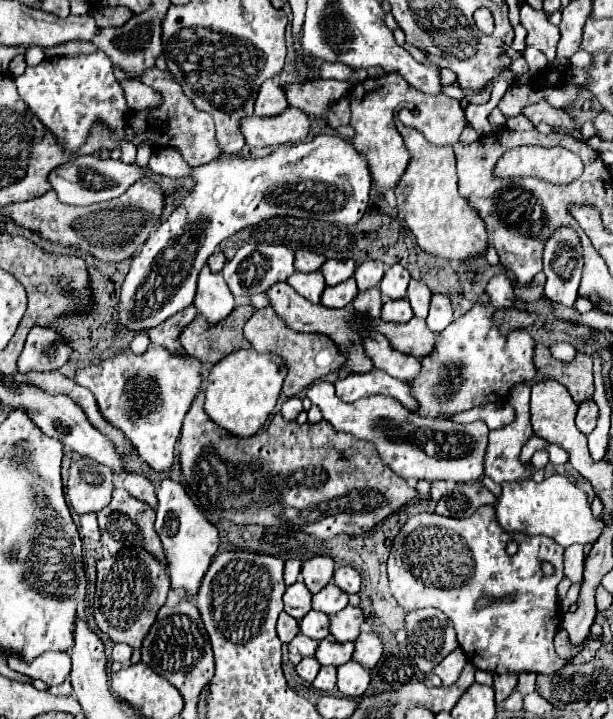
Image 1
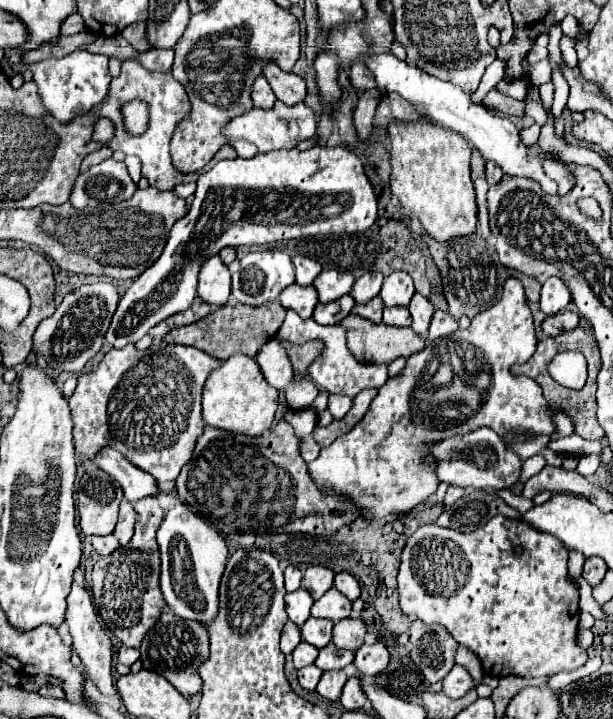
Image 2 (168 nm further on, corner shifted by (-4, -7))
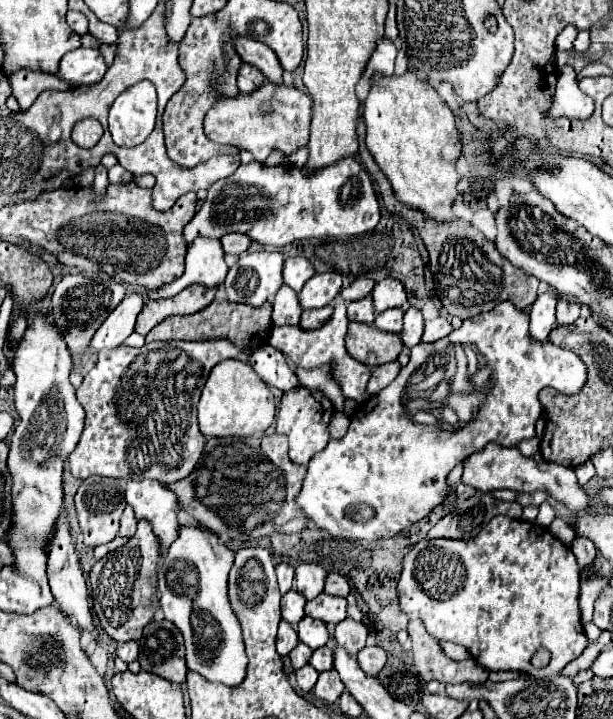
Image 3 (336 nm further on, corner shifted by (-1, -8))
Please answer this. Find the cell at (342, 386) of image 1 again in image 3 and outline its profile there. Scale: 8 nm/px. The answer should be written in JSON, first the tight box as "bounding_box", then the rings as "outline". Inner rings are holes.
{"bounding_box":[268,302,372,404],"outline":[[[336,302],[336,310],[332,314],[332,318],[316,328],[316,330],[302,330],[302,326],[274,326],[272,332],[270,332],[270,338],[268,342],[282,350],[296,368],[306,368],[306,370],[312,370],[312,368],[318,368],[322,364],[330,364],[330,378],[334,382],[338,382],[342,394],[346,398],[352,398],[356,400],[358,404],[366,402],[368,394],[366,394],[366,382],[370,380],[372,376],[372,368],[362,364],[362,362],[356,362],[354,358],[350,358],[350,354],[346,352],[344,348],[344,336],[346,336],[348,330],[348,318],[347,307],[344,302]]]}

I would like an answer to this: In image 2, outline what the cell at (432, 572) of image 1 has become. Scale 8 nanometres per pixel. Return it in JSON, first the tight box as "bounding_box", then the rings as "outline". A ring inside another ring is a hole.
{"bounding_box":[399,517,587,677],"outline":[[[493,517],[485,527],[473,531],[473,533],[457,533],[453,529],[445,529],[439,525],[423,525],[419,527],[407,541],[403,555],[401,555],[401,567],[399,567],[399,605],[401,611],[407,613],[407,617],[411,621],[421,619],[423,623],[437,623],[441,627],[445,627],[453,639],[465,647],[469,647],[483,663],[483,671],[487,675],[493,677],[505,677],[505,675],[519,675],[519,677],[543,677],[543,675],[555,675],[561,671],[573,671],[581,665],[585,665],[587,661],[587,649],[583,649],[577,643],[577,625],[579,625],[579,589],[577,583],[573,579],[569,579],[569,571],[567,571],[567,549],[565,545],[549,535],[543,533],[531,525],[527,525],[525,521],[515,521],[515,519],[507,519],[507,517]],[[515,547],[521,547],[523,553],[515,553]]]}

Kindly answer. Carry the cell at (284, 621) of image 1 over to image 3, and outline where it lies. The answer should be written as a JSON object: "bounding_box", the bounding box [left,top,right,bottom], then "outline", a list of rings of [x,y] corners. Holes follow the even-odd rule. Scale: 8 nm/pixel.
{"bounding_box":[276,620,298,656],"outline":[[[282,620],[280,622],[280,628],[278,628],[278,638],[276,638],[276,650],[280,656],[286,656],[290,654],[290,650],[298,644],[298,634],[296,630],[286,622]]]}

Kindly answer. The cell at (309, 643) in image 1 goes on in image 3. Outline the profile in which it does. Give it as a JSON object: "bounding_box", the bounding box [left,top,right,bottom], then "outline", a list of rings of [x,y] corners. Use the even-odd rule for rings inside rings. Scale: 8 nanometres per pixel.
{"bounding_box":[290,642,312,670],"outline":[[[298,642],[298,646],[290,652],[290,660],[292,660],[294,670],[298,670],[298,668],[306,666],[306,664],[308,664],[308,660],[310,660],[310,656],[312,656],[312,648],[308,648],[306,644]]]}

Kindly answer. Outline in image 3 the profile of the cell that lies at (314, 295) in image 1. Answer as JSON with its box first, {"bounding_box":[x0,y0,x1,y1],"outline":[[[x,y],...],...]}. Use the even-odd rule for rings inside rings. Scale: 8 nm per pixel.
{"bounding_box":[272,284,302,326],"outline":[[[286,284],[278,290],[274,298],[274,312],[272,312],[272,322],[274,326],[282,324],[298,324],[302,316],[302,306],[298,302],[298,294],[290,290]]]}

